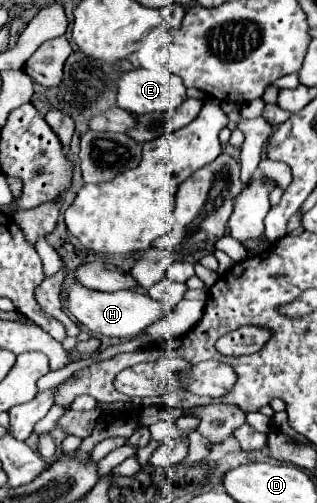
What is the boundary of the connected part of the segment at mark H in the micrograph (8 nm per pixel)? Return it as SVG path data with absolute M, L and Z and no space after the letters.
M80 284L70 288L68 306L70 306L70 314L82 326L86 326L90 332L110 336L110 338L120 338L120 340L136 338L136 336L140 336L140 332L144 334L148 326L152 326L160 318L166 318L174 312L174 306L152 300L150 296L136 292L136 290L118 290L118 292L110 294L110 292L90 290L90 288L84 288Z

